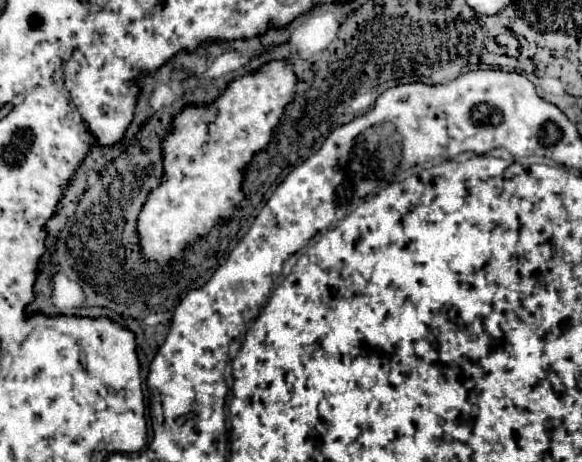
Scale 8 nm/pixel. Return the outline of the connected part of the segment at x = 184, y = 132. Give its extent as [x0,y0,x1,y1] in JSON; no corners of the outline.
[137,62,297,262]

